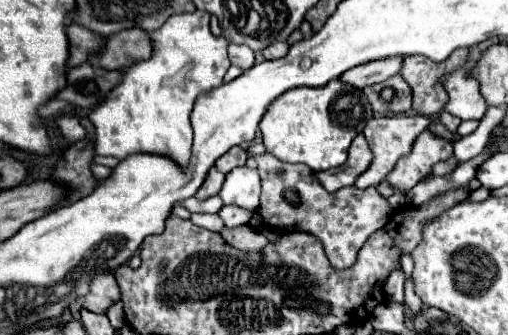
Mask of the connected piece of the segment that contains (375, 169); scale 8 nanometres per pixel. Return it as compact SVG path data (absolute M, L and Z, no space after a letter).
M394 115L394 117L374 117L366 123L364 127L364 137L374 153L374 159L370 163L370 167L356 179L356 187L358 189L368 189L372 185L380 185L384 181L384 177L394 169L396 161L404 155L410 153L410 145L414 143L414 139L430 125L430 119L424 115Z

